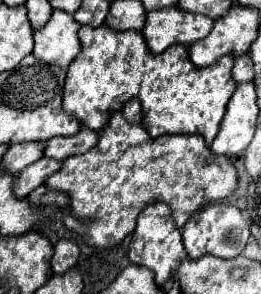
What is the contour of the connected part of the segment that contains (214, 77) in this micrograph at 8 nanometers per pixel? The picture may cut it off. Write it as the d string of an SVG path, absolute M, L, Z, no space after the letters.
M106 25L82 27L80 43L82 43L82 51L70 63L66 83L64 83L62 109L66 111L66 115L78 119L88 129L100 131L108 123L112 111L120 111L132 97L138 97L142 103L142 125L150 137L162 137L162 135L174 135L174 133L188 133L188 135L198 133L206 139L208 147L212 145L212 141L218 133L220 121L226 113L226 103L230 101L230 97L236 89L236 83L230 75L230 71L232 71L230 55L220 57L210 67L198 69L190 63L188 53L184 51L184 45L172 45L172 47L168 47L168 51L164 51L160 55L152 55L152 51L148 51L140 31L118 33Z

